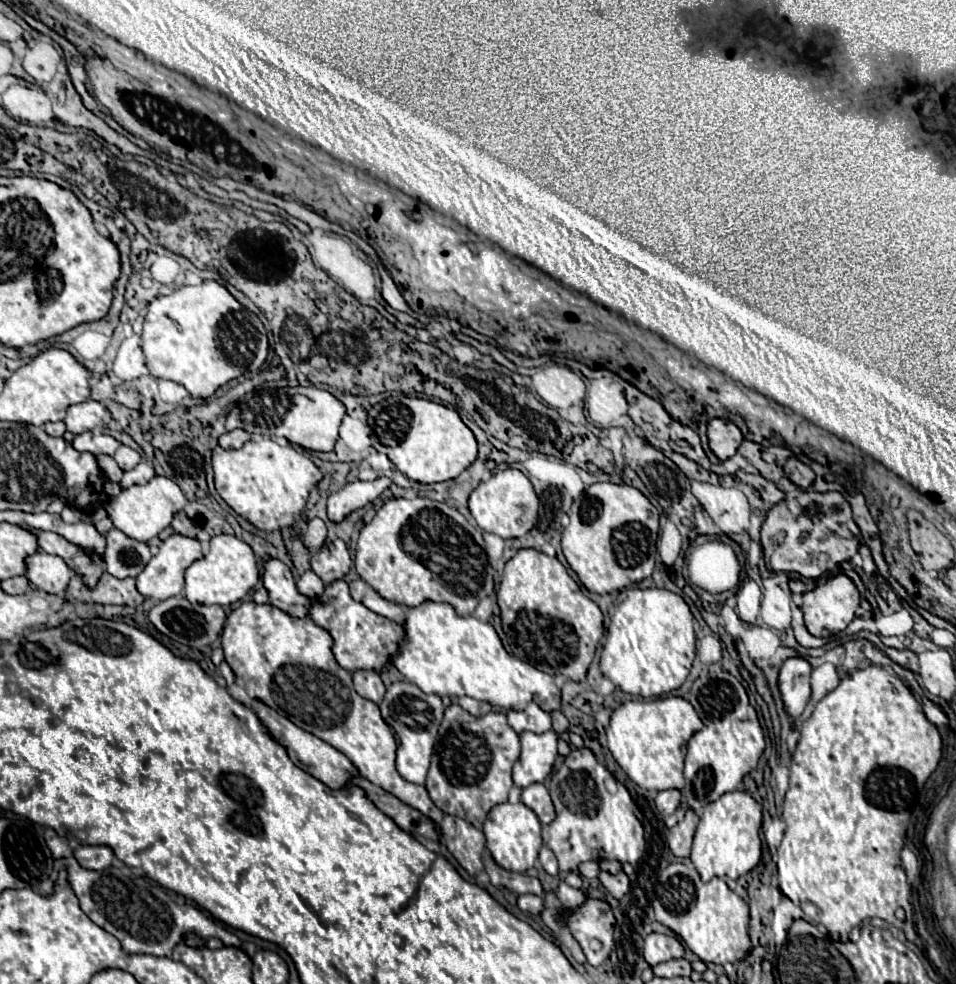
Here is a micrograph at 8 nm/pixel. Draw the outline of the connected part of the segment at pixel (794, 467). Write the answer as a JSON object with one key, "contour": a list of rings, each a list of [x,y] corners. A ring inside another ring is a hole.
{"contour":[[[789,458],[783,468],[785,468],[785,476],[787,476],[791,482],[795,482],[797,486],[801,486],[801,488],[811,488],[811,486],[813,486],[813,482],[815,482],[815,472],[813,472],[807,464],[799,462],[797,458]]]}

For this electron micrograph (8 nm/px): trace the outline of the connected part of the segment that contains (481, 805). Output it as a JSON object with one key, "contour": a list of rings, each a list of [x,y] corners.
{"contour":[[[451,704],[445,710],[445,718],[439,728],[425,788],[435,806],[445,814],[463,816],[463,820],[475,824],[475,828],[481,828],[489,810],[507,802],[513,786],[511,768],[517,758],[519,736],[507,724],[505,712],[489,712],[475,718],[459,704]]]}

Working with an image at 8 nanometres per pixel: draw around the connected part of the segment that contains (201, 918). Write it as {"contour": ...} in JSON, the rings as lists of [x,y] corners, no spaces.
{"contour":[[[65,858],[57,864],[65,864],[69,868],[69,886],[79,898],[81,910],[89,916],[89,920],[93,920],[105,932],[113,934],[121,942],[121,948],[129,954],[153,954],[169,958],[173,948],[183,942],[187,934],[197,934],[201,940],[215,936],[223,940],[225,946],[241,946],[241,940],[235,934],[227,932],[211,916],[195,908],[195,904],[175,902],[165,888],[147,876],[137,878],[127,866],[115,864],[97,872],[81,868],[75,858]]]}

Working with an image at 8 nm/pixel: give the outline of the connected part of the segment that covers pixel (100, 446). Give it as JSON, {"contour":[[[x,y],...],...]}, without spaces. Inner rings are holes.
{"contour":[[[83,432],[77,434],[73,440],[73,446],[79,452],[91,452],[95,456],[99,454],[107,454],[107,456],[115,456],[117,448],[121,446],[113,436],[109,434],[97,434],[97,432]]]}

